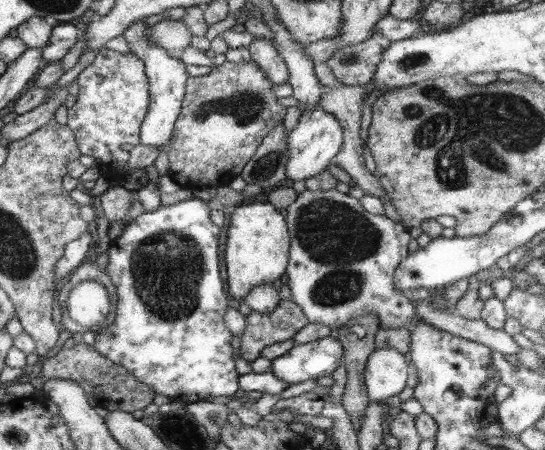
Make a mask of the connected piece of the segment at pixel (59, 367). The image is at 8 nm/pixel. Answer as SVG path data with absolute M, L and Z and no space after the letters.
M76 343L71 348L60 349L55 356L46 359L42 365L41 374L48 379L66 377L68 380L76 381L88 395L92 395L98 401L100 407L106 408L106 410L124 410L129 413L134 410L142 410L148 404L152 404L156 395L128 369L108 360L92 345L86 343Z

